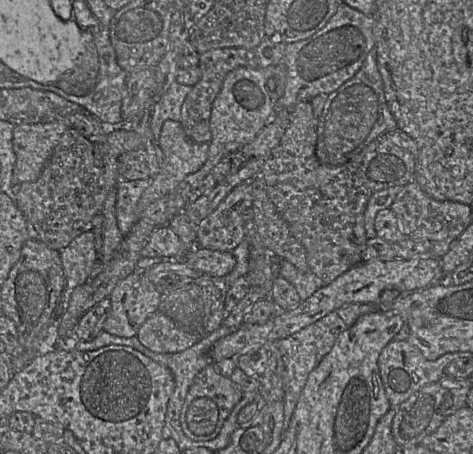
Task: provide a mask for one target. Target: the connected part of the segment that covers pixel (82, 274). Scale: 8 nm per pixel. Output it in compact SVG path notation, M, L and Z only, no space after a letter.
M85 231L74 238L60 251L60 258L70 286L86 283L94 275L98 263L93 231Z

